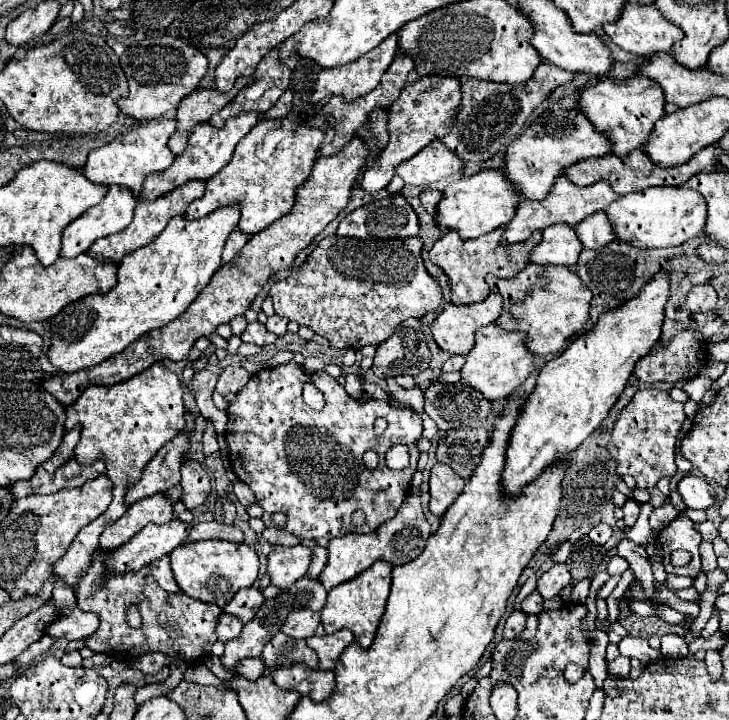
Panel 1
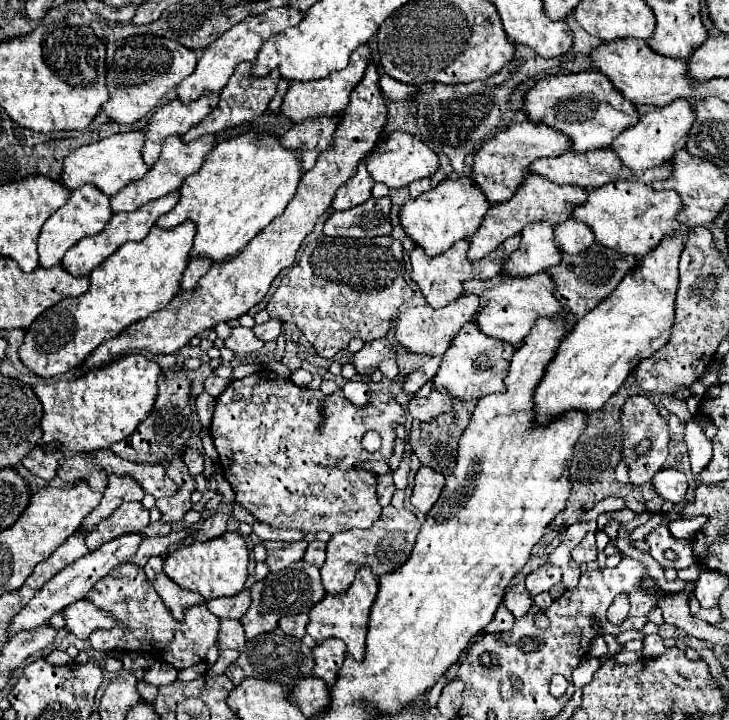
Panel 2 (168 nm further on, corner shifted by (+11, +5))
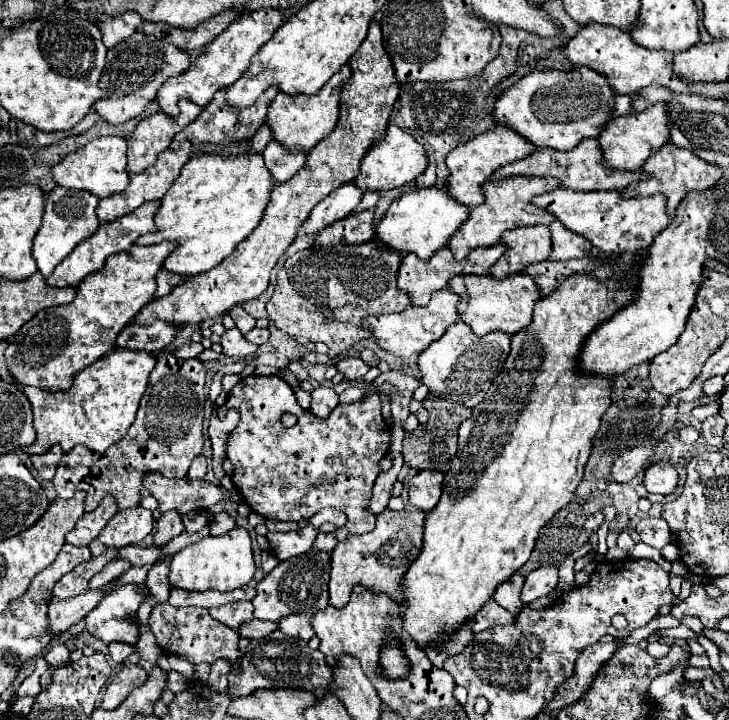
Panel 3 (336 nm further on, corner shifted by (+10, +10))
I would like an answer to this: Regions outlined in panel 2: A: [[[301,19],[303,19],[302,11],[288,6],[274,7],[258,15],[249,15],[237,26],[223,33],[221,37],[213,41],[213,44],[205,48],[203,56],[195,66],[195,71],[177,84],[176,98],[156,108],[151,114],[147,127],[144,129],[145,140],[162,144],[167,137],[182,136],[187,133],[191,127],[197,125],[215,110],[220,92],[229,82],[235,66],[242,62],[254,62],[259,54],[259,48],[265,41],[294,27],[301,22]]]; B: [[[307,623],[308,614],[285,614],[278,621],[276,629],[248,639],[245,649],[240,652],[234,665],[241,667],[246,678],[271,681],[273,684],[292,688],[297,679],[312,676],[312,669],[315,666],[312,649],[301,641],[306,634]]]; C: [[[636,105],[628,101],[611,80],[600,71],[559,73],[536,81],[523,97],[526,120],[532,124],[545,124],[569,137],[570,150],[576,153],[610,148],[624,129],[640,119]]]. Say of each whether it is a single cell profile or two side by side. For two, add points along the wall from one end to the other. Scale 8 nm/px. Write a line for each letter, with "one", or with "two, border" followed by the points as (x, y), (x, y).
A: two, border (219, 92), (205, 93), (189, 102), (182, 102), (175, 98)
B: two, border (276, 627), (287, 635), (300, 639)
C: one

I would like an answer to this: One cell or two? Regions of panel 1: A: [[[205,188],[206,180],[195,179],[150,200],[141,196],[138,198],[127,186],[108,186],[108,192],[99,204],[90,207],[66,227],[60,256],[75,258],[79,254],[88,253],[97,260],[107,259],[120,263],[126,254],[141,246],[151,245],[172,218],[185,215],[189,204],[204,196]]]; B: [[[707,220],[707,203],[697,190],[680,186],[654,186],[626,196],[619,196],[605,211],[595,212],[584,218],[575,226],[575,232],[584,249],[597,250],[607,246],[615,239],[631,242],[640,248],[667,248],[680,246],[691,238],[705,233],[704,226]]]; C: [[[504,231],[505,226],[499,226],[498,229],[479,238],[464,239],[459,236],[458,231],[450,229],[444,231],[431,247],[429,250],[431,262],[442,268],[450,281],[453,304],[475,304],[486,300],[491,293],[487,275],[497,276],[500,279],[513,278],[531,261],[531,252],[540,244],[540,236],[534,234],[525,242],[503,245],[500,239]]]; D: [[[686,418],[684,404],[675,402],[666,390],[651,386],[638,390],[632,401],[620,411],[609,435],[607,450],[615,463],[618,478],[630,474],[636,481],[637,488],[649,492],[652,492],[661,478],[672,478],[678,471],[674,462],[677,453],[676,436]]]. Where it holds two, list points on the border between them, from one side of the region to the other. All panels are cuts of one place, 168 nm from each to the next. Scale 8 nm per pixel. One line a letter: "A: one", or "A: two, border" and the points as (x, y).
A: two, border (138, 198), (132, 219), (126, 227), (118, 232), (100, 237), (87, 252)
B: two, border (604, 211), (607, 213), (607, 218), (617, 238)
C: one
D: one

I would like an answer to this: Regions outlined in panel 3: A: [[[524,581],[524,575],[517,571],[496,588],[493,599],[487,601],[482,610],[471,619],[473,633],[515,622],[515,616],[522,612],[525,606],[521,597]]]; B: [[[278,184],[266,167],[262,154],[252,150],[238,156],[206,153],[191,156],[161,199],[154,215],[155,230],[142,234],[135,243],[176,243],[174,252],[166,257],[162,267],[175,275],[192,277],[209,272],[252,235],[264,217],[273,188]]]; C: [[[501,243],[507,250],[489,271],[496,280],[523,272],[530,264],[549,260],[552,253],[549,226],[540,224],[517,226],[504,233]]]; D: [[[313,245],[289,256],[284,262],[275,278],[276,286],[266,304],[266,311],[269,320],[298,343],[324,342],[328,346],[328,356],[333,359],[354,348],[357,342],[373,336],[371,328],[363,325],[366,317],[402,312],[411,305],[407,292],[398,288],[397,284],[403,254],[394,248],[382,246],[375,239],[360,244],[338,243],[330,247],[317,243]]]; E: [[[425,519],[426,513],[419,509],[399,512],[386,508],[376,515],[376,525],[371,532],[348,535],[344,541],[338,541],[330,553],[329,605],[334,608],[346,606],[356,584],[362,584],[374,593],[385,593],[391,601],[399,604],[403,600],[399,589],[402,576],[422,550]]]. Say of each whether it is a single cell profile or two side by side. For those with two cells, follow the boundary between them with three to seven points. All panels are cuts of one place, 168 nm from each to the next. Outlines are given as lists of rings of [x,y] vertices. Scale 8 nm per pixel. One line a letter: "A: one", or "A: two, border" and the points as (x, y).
A: two, border (492, 599), (503, 607), (514, 616)
B: one
C: one
D: one
E: one

